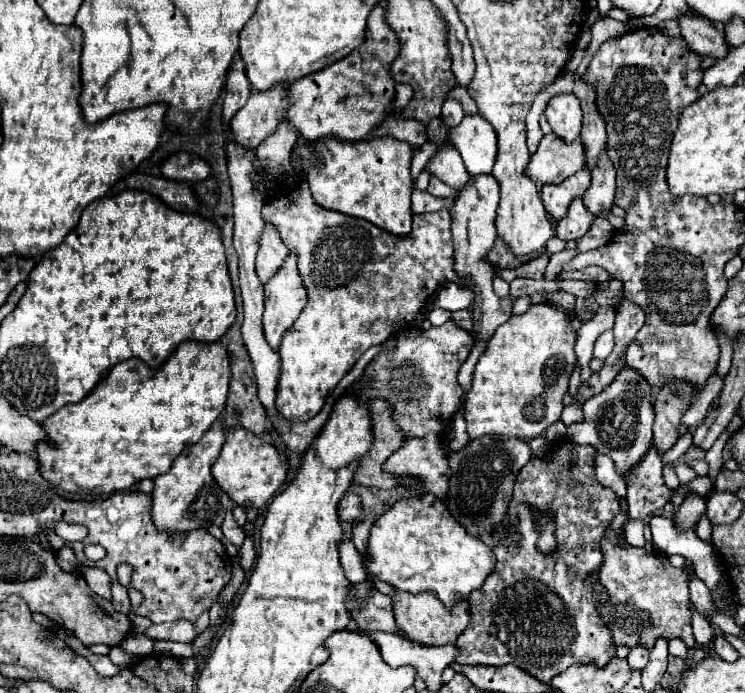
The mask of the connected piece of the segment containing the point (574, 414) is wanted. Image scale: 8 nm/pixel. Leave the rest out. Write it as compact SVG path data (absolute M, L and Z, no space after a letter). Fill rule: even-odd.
M571 403L571 405L565 405L565 407L563 407L563 417L561 417L561 421L563 421L565 425L577 423L577 421L581 421L581 417L583 417L581 409L579 409L579 407L575 407L573 403Z

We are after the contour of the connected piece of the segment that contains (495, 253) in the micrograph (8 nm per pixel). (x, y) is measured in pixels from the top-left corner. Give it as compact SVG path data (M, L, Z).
M497 237L495 243L493 243L493 249L491 249L491 259L489 259L489 253L485 255L485 259L491 261L491 265L495 265L495 267L499 267L499 269L515 269L515 267L519 267L519 265L523 265L523 263L529 263L529 261L533 261L535 257L545 255L545 253L547 253L547 249L541 249L541 251L537 251L537 253L531 253L531 255L525 255L525 257L517 257L517 255L509 249L509 245L505 245L505 241L503 241L501 237Z

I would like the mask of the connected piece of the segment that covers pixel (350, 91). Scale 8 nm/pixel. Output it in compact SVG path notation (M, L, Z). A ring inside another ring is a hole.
M381 5L373 9L369 15L367 25L367 43L353 51L345 61L337 61L337 65L329 65L329 69L323 69L321 73L315 73L313 77L303 77L301 81L295 81L289 87L289 99L291 105L287 109L289 123L295 125L297 133L305 137L305 141L317 141L325 137L339 137L343 141L357 141L365 139L373 127L377 127L383 119L387 119L389 107L395 97L395 85L389 81L389 65L397 57L397 37L393 37L393 31L389 31L389 25L381 21Z

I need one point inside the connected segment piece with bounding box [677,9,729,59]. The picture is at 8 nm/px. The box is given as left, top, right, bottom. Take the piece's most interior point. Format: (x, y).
(701, 35)

